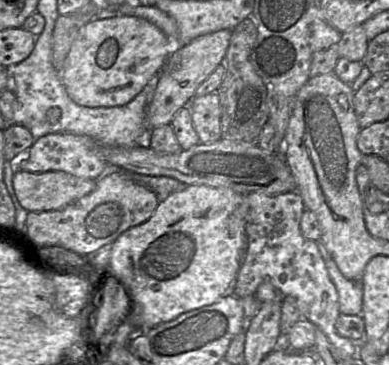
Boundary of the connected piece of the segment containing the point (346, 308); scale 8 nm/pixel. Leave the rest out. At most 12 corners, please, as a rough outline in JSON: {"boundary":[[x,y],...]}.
{"boundary":[[315,242],[338,292],[340,314],[362,315],[362,281],[344,277],[324,244]]}

